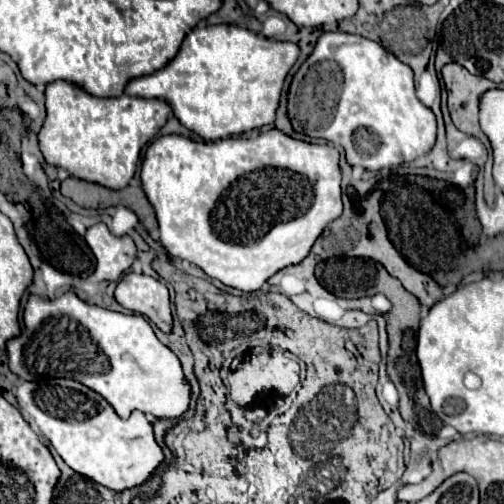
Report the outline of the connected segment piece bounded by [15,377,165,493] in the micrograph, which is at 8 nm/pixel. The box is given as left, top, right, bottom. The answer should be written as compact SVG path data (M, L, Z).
M59 377L41 381L41 383L23 381L15 389L15 397L17 397L19 409L39 427L39 431L49 439L49 443L55 447L55 451L73 471L81 473L83 477L89 477L91 481L97 481L99 485L115 493L123 493L125 489L143 485L165 459L163 449L155 441L153 425L147 421L147 417L141 411L133 411L131 417L123 421L121 417L117 417L115 409L99 393L85 389L85 385L81 385L79 381L59 379Z

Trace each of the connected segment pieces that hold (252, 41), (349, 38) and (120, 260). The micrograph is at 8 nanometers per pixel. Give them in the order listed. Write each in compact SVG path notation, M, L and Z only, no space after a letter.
M200 23L195 28L201 29L193 29L185 37L177 57L167 67L129 81L125 93L167 101L177 119L207 141L273 123L285 77L299 57L299 45L273 41L237 25L203 26Z
M323 33L319 37L313 53L291 83L289 117L295 131L341 145L349 165L361 165L369 171L417 159L435 145L437 133L433 111L415 97L411 67L387 53L379 43L351 33Z
M97 223L87 229L85 241L91 247L97 269L93 279L97 281L117 281L133 265L137 251L131 237L115 237L105 223Z

